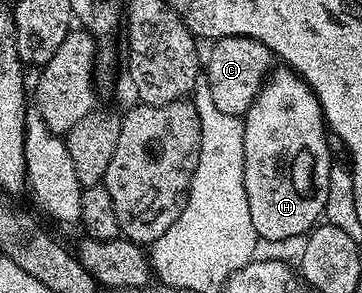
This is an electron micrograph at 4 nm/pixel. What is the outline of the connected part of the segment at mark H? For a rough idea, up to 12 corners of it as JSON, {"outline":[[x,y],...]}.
{"outline":[[273,68],[242,120],[261,242],[325,216],[330,133],[314,91]]}

